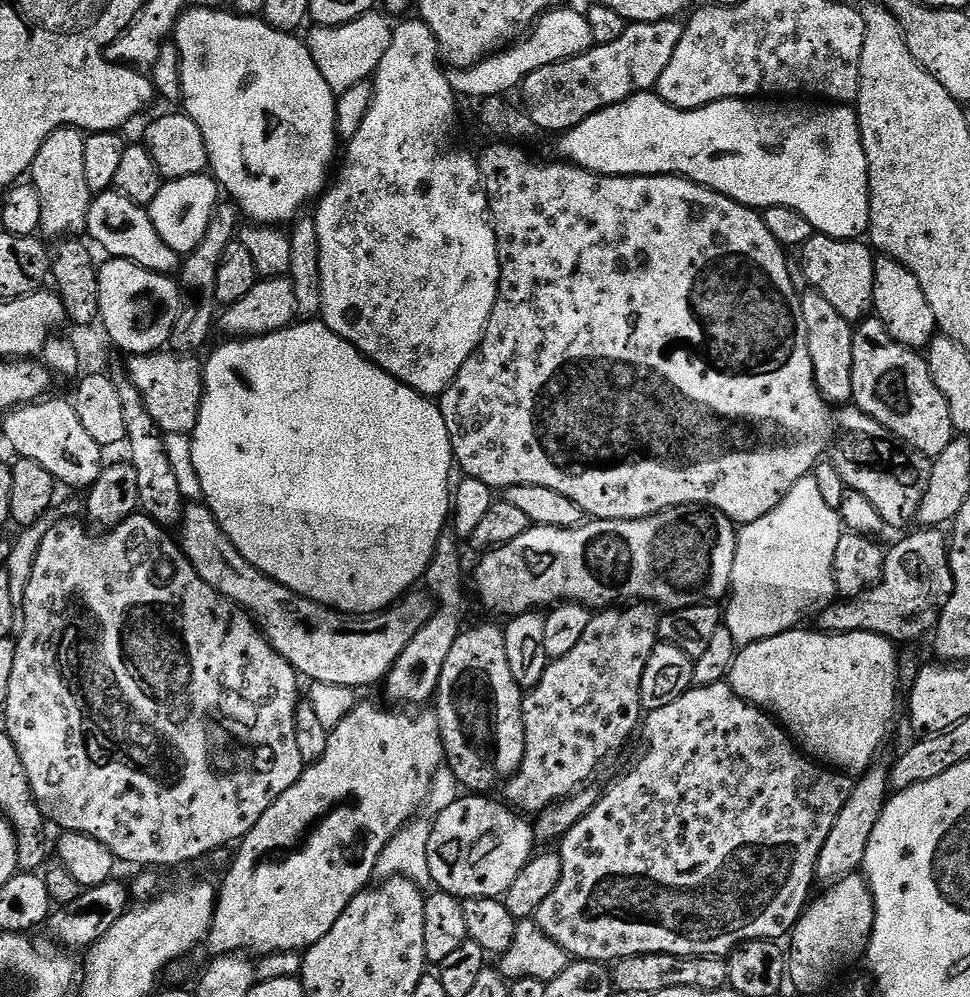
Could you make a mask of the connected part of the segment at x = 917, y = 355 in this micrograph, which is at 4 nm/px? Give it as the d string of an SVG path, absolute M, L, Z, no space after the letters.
M865 318L855 325L854 378L851 403L874 418L874 422L905 440L923 456L934 458L950 446L954 438L950 406L942 398L942 390L934 386L927 359L919 351L898 343L875 318Z

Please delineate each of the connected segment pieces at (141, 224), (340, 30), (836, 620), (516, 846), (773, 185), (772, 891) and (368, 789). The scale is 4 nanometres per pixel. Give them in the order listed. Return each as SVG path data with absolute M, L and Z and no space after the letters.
M109 190L93 195L92 204L89 206L86 236L97 249L100 247L102 251L108 252L104 254L109 257L129 260L151 272L172 276L181 269L181 253L170 250L170 246L162 242L162 234L158 234L158 230L154 230L152 225L151 211L145 205L136 204L126 198L121 192Z
M383 11L380 12L357 15L346 24L316 26L311 29L313 32L306 36L310 54L318 70L322 70L322 78L326 78L333 92L345 92L375 77L378 62L382 62L382 54L386 54L386 46L390 46L393 29L393 25L388 24L389 17Z
M921 527L920 532L913 536L904 536L893 548L887 549L884 558L884 578L872 588L867 588L861 596L841 599L833 602L825 612L819 613L819 631L833 634L846 634L847 632L869 632L885 636L893 642L900 640L920 640L924 635L931 633L940 621L942 610L948 599L954 594L954 578L952 567L948 561L950 540L939 528Z
M484 794L461 795L460 799L454 802L454 806L446 806L446 810L442 810L442 814L432 820L428 857L432 884L439 891L461 898L503 897L504 892L510 890L510 882L518 878L522 866L526 866L526 862L532 859L538 844L533 825L529 821L527 824L524 821L527 819L507 803L499 799L488 799L492 798Z
M655 91L639 92L621 104L615 104L604 108L598 114L586 118L578 126L574 126L559 137L556 144L556 152L561 161L571 162L577 168L585 168L596 172L600 176L684 176L687 180L693 180L695 184L706 186L726 198L730 198L739 204L745 204L747 208L763 210L774 206L786 206L790 210L798 210L806 222L821 236L838 238L839 240L860 240L868 232L868 219L870 218L870 206L868 205L868 163L866 162L866 150L860 141L860 119L856 116L855 107L845 106L839 102L804 102L808 104L796 104L800 102L765 102L760 98L745 98L743 100L719 100L708 104L704 108L686 110L670 106Z
M727 682L711 684L710 686L693 686L689 688L682 698L677 698L670 706L662 706L662 710L654 710L647 713L642 720L642 733L644 732L644 753L636 760L636 765L629 770L625 776L620 776L605 792L597 799L596 804L591 810L584 815L576 825L569 830L566 835L559 841L558 851L562 858L562 882L554 889L554 894L538 906L535 914L535 922L545 934L562 950L568 952L569 957L577 960L598 960L601 962L615 962L622 958L630 958L638 954L674 954L675 956L722 956L727 957L739 944L745 944L751 940L775 940L783 941L795 928L804 914L805 908L810 903L810 897L813 895L812 884L816 880L816 863L818 854L822 854L822 846L826 846L826 838L830 838L830 830L834 830L834 822L838 814L842 814L842 806L846 806L846 800L852 796L853 781L845 773L837 772L811 758L809 758L798 747L797 741L769 713L763 708L755 708L753 704L742 699L738 693L732 689L732 685Z
M357 703L338 722L336 728L329 731L329 744L326 746L326 752L322 758L316 763L309 763L301 774L300 780L294 782L294 786L290 786L290 790L286 790L286 794L278 797L270 806L270 810L266 810L266 814L262 814L262 818L258 818L255 826L244 835L243 840L239 841L238 847L235 849L235 851L237 850L236 857L232 860L232 869L225 874L224 881L219 881L218 884L216 913L212 919L212 929L208 932L206 941L206 948L212 951L213 957L253 954L252 952L267 954L307 950L314 942L318 942L322 938L326 938L326 934L330 934L330 926L334 926L334 922L338 922L338 918L342 918L346 906L350 906L352 899L373 883L374 866L378 862L378 854L382 854L386 842L390 842L390 838L394 838L394 834L398 834L398 830L402 830L405 824L417 819L418 813L428 802L432 776L445 763L440 727L435 715L428 710L417 711L420 713L416 717L407 716L404 713L407 711L404 710L394 711L396 712L383 712L376 704Z

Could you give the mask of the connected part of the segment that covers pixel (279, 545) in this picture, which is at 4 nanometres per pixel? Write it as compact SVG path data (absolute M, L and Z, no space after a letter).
M312 318L307 322L296 322L284 328L280 332L272 332L269 336L250 336L247 338L228 338L223 341L212 352L209 360L203 361L204 366L204 397L202 406L198 414L196 431L191 433L192 452L194 468L197 471L198 479L202 484L203 503L214 514L214 518L222 526L222 530L234 542L234 546L242 554L242 558L249 560L260 572L265 572L270 579L278 581L282 586L296 593L297 596L305 596L307 600L313 600L319 604L324 604L328 608L335 608L337 612L342 612L350 616L372 616L375 612L382 612L385 608L392 607L397 600L401 599L409 590L415 589L423 581L424 572L428 569L430 558L436 549L436 543L440 535L446 531L446 525L450 520L450 484L448 488L448 475L454 472L454 457L452 455L452 443L450 434L446 430L446 422L440 413L440 405L435 399L429 398L415 392L410 386L401 384L390 374L386 374L382 369L367 360L357 348L350 342L346 342L334 330L330 330L319 319Z

